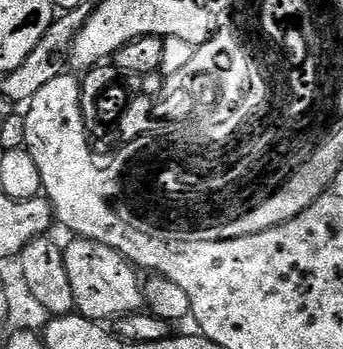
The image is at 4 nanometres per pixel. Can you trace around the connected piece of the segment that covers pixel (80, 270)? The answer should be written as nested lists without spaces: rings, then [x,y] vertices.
[[[71,238],[71,241],[66,241],[63,253],[65,271],[69,273],[75,312],[78,315],[96,322],[114,322],[120,316],[144,311],[140,273],[127,257],[117,254],[113,246],[101,246],[101,242]]]

